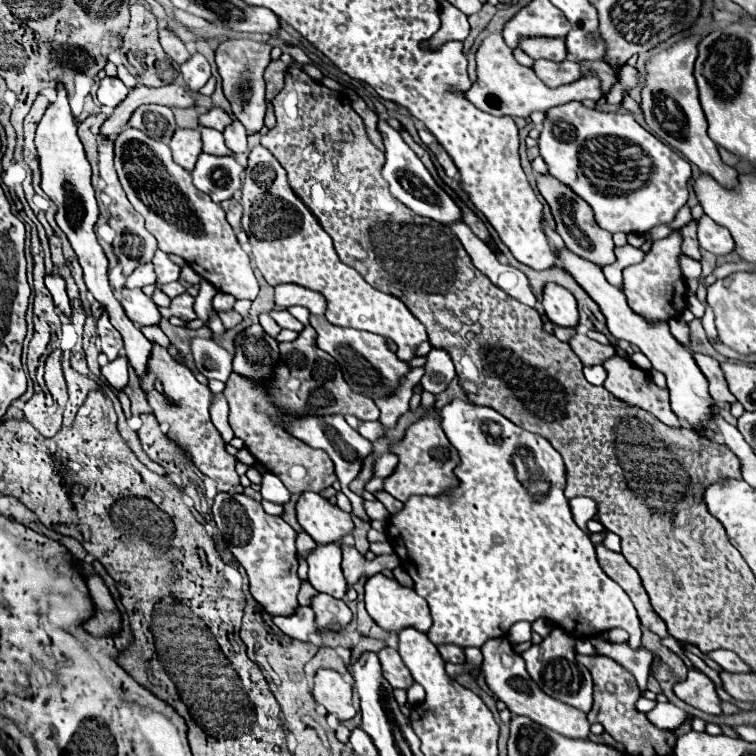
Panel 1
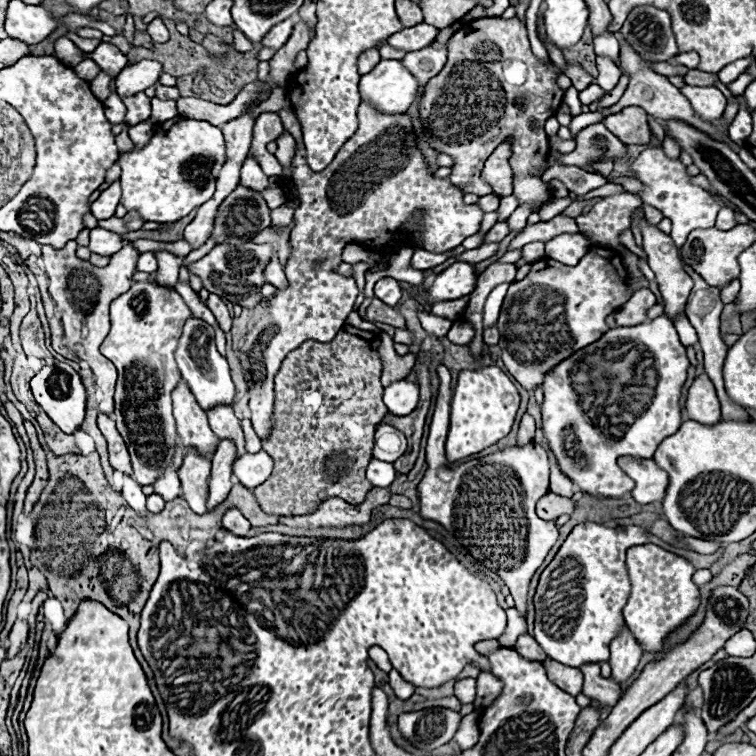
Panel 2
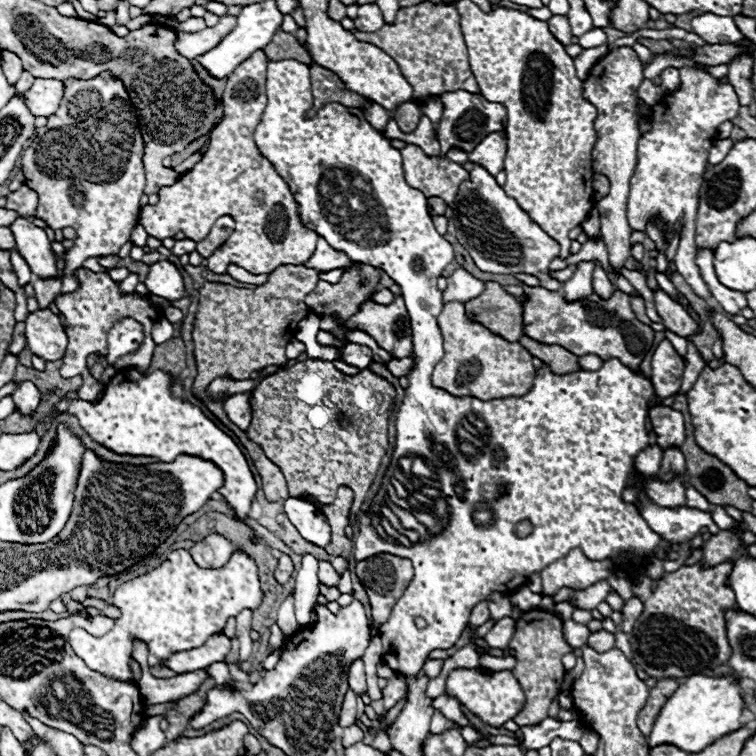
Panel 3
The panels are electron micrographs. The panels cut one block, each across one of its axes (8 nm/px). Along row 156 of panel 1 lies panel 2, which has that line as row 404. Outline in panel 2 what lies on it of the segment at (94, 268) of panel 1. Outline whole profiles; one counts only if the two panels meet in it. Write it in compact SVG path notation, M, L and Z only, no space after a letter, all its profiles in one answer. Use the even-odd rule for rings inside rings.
M56 362L54 366L44 366L32 378L30 386L32 386L32 394L34 394L36 402L42 406L42 410L50 416L50 420L64 434L74 434L76 430L80 430L80 426L84 422L84 414L86 414L86 390L74 368L70 368L64 362Z

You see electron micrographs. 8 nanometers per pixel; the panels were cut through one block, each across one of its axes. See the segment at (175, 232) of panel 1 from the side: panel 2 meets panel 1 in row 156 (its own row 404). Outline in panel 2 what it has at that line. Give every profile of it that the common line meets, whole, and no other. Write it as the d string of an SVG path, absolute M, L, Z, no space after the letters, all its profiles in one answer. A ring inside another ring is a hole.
M134 282L132 288L122 294L118 300L112 304L112 328L106 340L100 346L100 352L112 360L118 368L118 382L116 382L116 392L114 392L114 404L116 410L112 414L132 458L132 468L134 468L134 480L140 486L154 486L154 482L164 474L166 466L172 464L174 452L176 452L176 422L172 414L172 392L180 384L180 370L174 360L174 352L178 348L178 340L182 336L182 328L186 320L192 316L190 308L182 300L182 296L174 288L166 286L156 286L150 282Z

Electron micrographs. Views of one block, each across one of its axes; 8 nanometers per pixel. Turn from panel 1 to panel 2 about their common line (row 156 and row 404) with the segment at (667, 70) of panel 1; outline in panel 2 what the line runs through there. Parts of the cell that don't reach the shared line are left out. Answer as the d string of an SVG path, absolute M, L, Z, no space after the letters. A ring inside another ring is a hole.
M706 374L698 376L692 382L684 412L688 420L700 420L702 424L716 424L720 420L720 402L718 402L714 384Z

